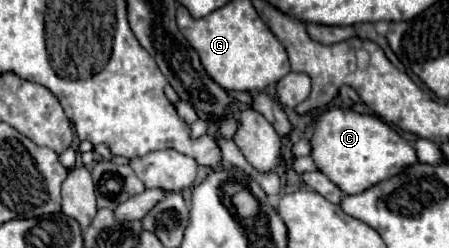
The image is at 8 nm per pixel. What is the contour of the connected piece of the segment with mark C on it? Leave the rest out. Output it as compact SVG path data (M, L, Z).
M331 108L319 116L311 146L311 156L317 168L329 180L335 180L335 184L339 184L339 188L343 188L347 194L361 194L419 162L415 148L381 118L357 114L345 108Z

